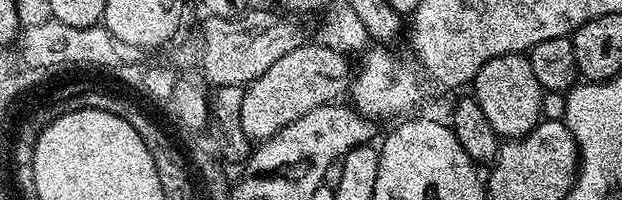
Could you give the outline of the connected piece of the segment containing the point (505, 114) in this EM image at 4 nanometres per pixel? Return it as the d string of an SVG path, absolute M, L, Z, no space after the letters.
M525 53L496 56L480 68L472 83L472 96L480 104L488 124L498 133L499 139L522 138L532 132L542 118L543 88L532 72L532 64Z

